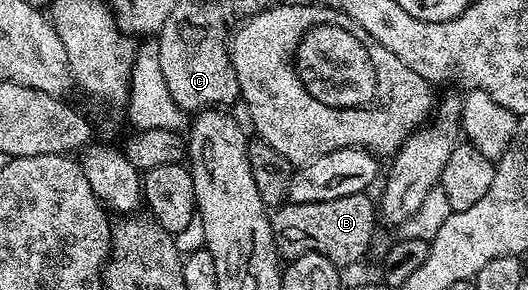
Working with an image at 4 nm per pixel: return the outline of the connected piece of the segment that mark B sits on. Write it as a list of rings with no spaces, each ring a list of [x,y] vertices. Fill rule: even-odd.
[[[362,192],[345,195],[332,201],[284,203],[278,206],[270,214],[270,219],[273,239],[280,258],[294,259],[306,253],[320,253],[340,267],[346,267],[359,260],[371,243],[371,236],[375,233],[375,217],[377,219],[376,202],[374,200],[371,202],[367,197],[368,194]]]

